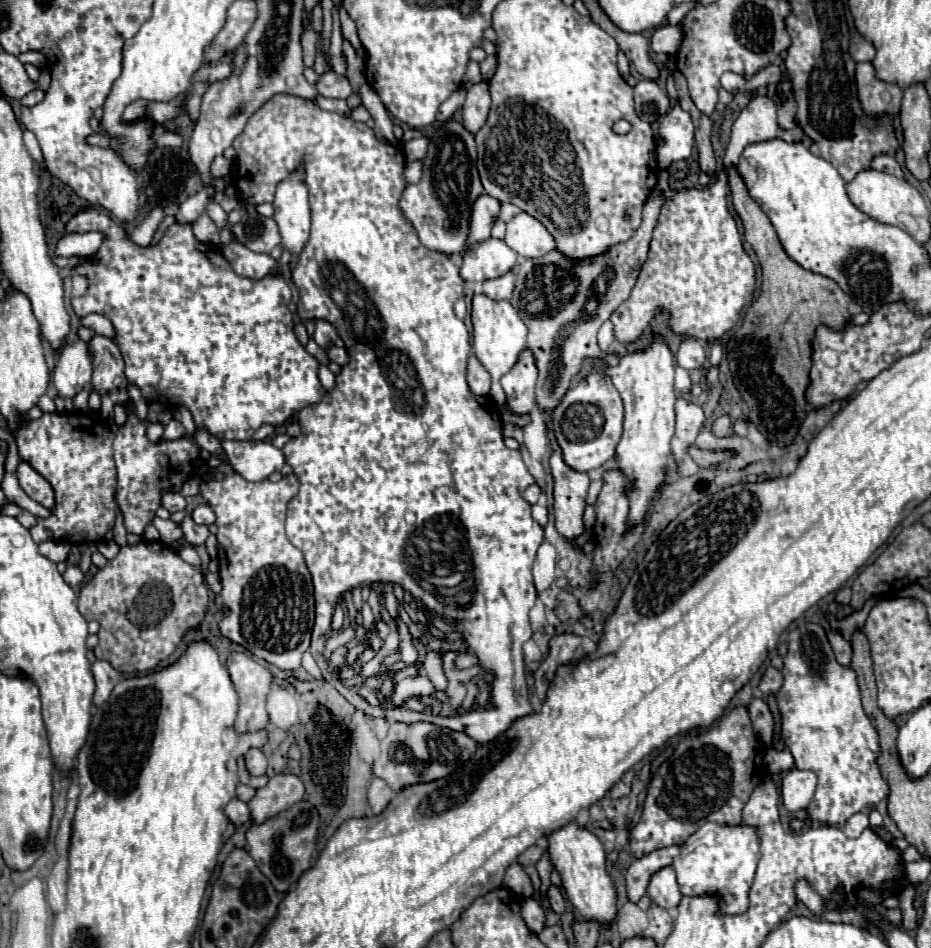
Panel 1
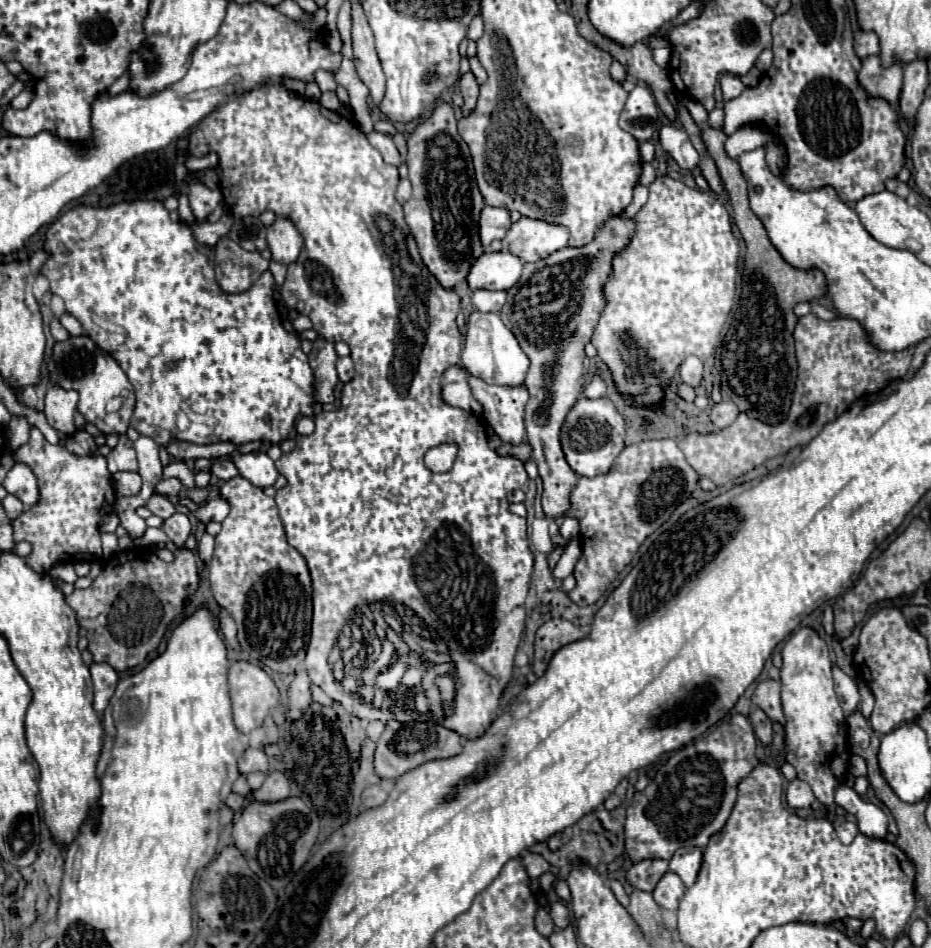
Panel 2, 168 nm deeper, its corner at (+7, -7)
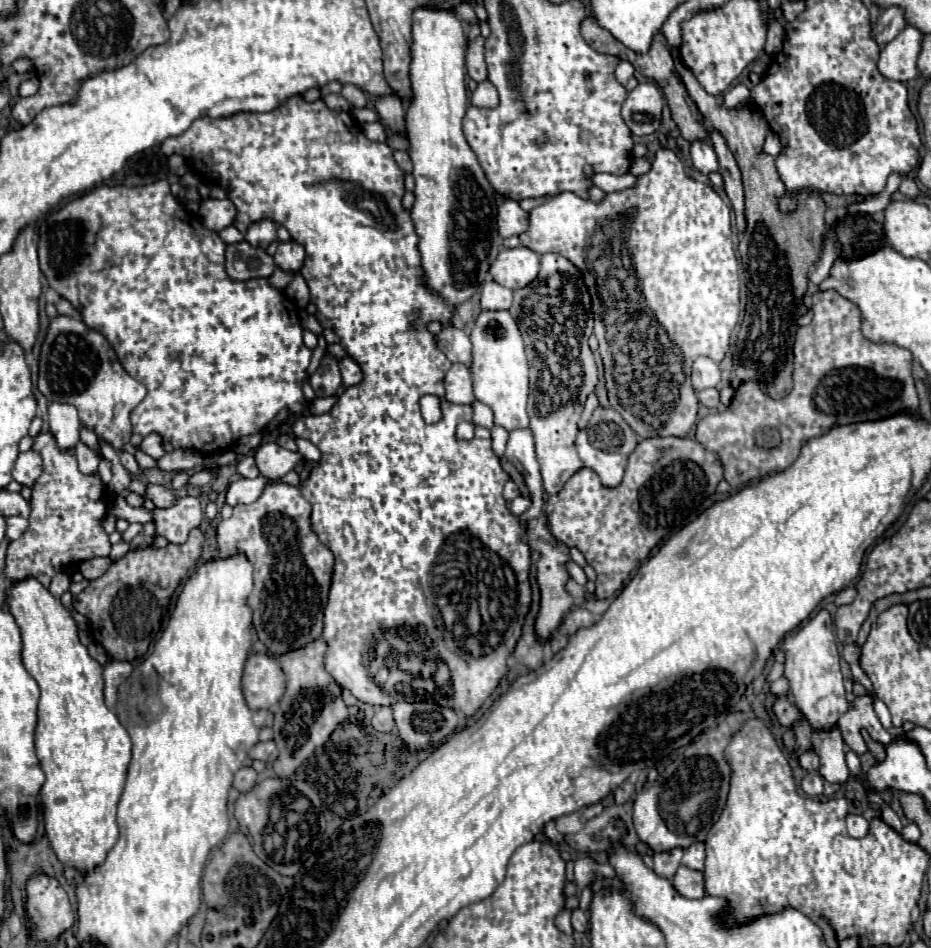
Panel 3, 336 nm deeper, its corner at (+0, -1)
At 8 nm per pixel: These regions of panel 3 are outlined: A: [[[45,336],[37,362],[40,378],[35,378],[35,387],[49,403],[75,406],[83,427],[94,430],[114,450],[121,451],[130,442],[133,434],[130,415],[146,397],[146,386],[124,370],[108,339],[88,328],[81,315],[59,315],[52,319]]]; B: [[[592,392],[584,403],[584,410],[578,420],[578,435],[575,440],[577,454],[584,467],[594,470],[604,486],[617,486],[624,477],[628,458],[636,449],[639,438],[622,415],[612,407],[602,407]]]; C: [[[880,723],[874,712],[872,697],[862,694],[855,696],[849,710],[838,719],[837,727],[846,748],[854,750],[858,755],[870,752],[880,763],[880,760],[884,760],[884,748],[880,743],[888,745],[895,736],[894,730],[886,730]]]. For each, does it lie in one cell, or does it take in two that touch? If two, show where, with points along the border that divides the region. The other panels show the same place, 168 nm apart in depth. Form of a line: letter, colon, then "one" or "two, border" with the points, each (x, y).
A: one
B: two, border (600, 405), (589, 416), (586, 425), (579, 430)
C: two, border (879, 743), (863, 729), (860, 734), (869, 751)

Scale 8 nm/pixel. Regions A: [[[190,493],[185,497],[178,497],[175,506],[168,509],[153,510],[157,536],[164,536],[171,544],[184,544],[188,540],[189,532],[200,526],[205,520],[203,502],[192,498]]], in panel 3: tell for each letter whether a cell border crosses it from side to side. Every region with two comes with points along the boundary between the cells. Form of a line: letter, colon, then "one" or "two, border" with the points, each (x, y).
A: one

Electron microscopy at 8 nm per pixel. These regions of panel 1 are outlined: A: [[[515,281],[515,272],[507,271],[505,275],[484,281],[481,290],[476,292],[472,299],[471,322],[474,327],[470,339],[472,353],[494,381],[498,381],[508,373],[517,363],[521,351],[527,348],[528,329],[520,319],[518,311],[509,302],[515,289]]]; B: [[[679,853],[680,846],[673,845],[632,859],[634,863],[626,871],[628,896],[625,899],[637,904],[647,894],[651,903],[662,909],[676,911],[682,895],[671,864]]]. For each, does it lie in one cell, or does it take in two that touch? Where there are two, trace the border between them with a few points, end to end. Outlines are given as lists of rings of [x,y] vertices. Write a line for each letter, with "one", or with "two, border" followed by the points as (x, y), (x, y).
A: two, border (481, 289), (487, 296), (495, 300), (508, 300)
B: two, border (670, 866), (662, 866), (649, 878), (646, 887), (647, 893)

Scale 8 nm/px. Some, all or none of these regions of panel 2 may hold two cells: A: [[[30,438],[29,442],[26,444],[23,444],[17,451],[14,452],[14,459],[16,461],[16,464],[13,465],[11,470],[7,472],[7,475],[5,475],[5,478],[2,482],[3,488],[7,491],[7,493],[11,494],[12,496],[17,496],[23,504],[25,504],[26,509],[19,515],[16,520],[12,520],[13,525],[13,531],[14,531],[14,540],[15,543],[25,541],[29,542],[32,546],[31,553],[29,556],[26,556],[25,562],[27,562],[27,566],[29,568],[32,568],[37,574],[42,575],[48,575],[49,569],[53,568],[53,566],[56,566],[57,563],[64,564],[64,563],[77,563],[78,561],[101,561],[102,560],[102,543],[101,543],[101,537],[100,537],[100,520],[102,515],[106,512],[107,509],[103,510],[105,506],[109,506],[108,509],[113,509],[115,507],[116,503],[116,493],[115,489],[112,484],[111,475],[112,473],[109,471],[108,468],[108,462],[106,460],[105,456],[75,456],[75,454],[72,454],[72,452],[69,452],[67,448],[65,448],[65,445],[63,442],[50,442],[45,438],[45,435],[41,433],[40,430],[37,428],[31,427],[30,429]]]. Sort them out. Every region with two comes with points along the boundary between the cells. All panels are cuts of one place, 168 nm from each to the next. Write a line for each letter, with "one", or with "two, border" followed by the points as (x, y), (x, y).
A: two, border (16, 462), (26, 463), (37, 481), (37, 500), (32, 505), (26, 507)

